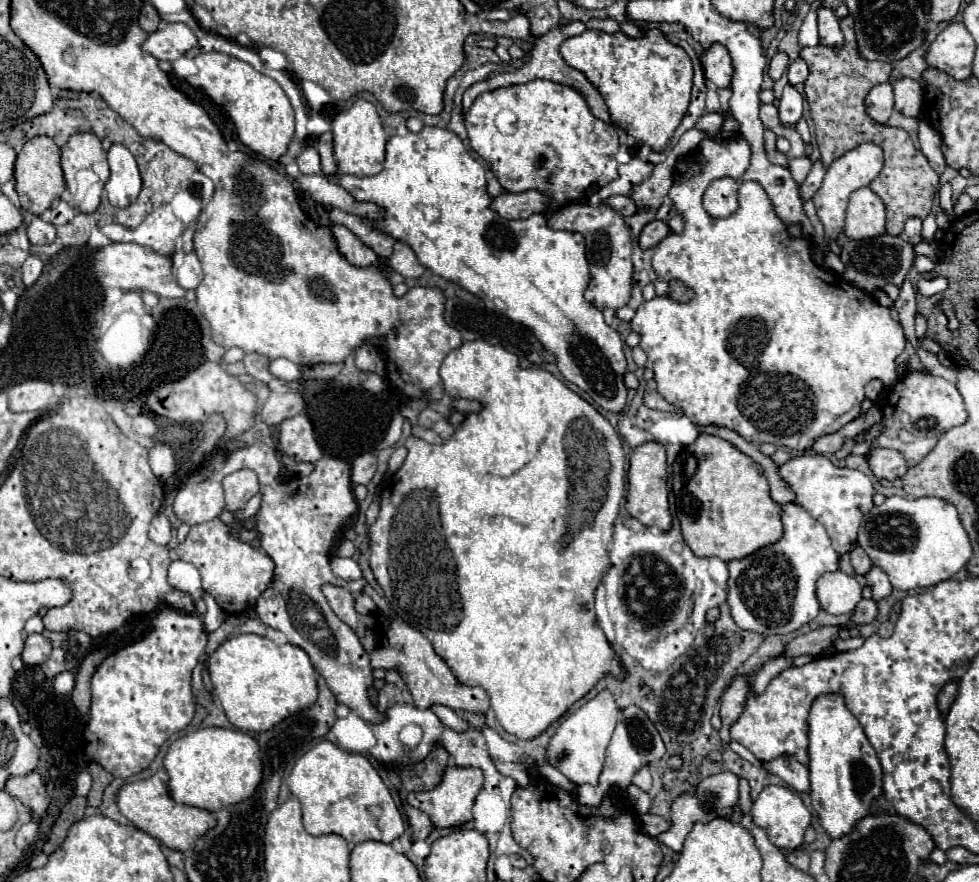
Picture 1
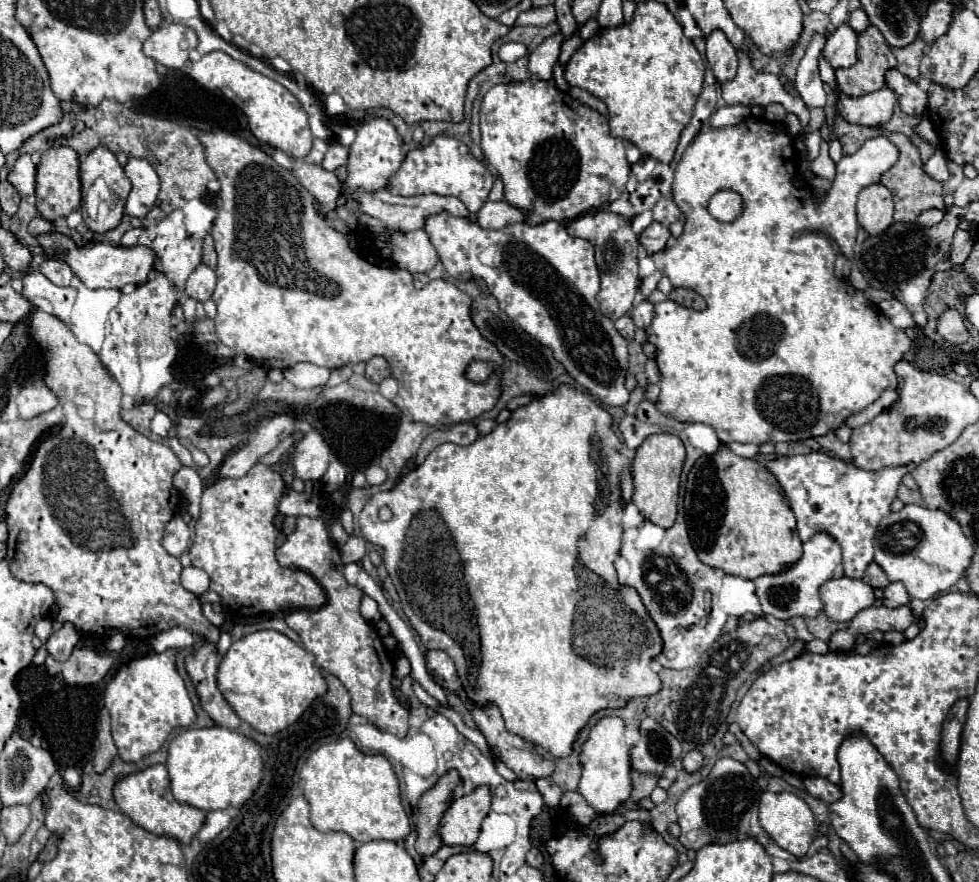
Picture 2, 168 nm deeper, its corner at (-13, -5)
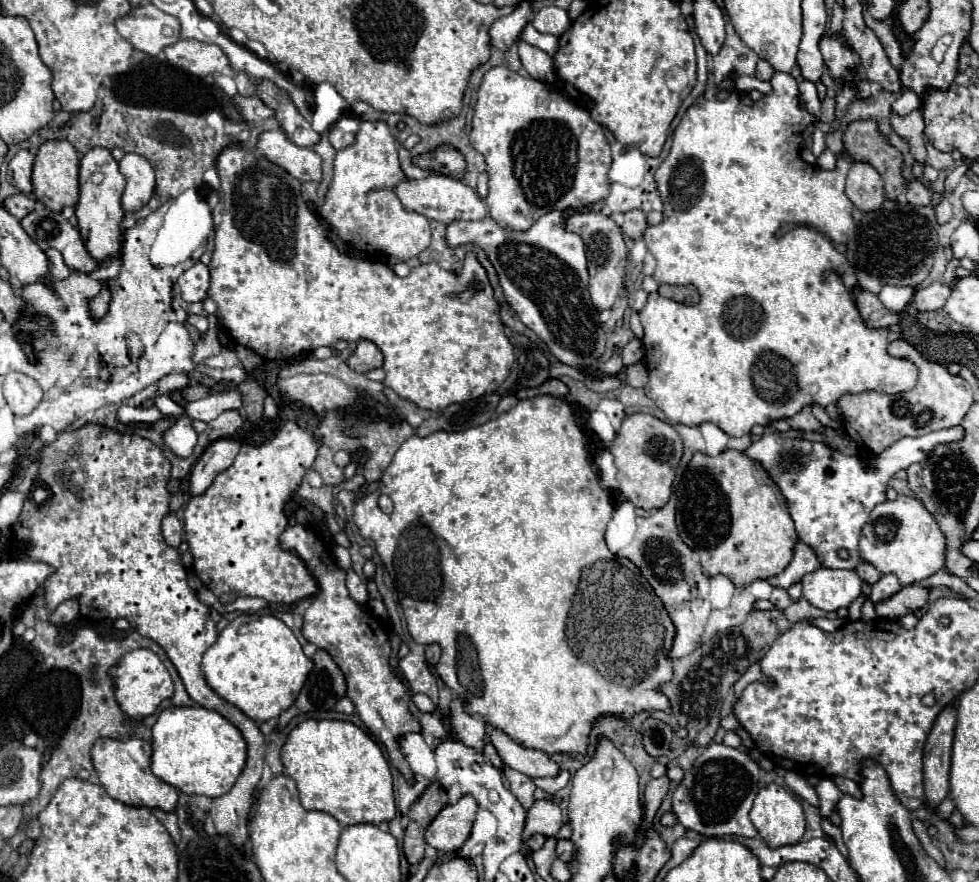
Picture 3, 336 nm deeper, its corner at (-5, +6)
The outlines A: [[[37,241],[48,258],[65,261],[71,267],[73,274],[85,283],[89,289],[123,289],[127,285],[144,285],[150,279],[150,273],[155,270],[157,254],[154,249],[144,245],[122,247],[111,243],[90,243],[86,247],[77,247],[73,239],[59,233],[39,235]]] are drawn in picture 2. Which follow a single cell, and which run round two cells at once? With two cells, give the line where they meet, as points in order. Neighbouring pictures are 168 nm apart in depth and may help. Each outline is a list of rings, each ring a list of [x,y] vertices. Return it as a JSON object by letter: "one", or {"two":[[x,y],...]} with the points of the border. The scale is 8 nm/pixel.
{"A":"one"}

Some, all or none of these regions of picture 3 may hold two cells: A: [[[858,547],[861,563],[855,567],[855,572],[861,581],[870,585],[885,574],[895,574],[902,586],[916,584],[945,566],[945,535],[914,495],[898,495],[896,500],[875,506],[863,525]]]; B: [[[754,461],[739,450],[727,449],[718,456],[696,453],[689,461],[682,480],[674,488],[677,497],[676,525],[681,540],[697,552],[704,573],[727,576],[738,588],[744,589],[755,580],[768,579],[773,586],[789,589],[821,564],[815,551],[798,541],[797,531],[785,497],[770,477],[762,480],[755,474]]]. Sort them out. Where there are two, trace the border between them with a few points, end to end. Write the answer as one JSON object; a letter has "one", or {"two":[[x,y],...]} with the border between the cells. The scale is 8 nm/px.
{"A":{"two":[[861,561],[868,561],[881,575]]},"B":{"two":[[797,540],[790,561],[780,572],[767,578]]}}

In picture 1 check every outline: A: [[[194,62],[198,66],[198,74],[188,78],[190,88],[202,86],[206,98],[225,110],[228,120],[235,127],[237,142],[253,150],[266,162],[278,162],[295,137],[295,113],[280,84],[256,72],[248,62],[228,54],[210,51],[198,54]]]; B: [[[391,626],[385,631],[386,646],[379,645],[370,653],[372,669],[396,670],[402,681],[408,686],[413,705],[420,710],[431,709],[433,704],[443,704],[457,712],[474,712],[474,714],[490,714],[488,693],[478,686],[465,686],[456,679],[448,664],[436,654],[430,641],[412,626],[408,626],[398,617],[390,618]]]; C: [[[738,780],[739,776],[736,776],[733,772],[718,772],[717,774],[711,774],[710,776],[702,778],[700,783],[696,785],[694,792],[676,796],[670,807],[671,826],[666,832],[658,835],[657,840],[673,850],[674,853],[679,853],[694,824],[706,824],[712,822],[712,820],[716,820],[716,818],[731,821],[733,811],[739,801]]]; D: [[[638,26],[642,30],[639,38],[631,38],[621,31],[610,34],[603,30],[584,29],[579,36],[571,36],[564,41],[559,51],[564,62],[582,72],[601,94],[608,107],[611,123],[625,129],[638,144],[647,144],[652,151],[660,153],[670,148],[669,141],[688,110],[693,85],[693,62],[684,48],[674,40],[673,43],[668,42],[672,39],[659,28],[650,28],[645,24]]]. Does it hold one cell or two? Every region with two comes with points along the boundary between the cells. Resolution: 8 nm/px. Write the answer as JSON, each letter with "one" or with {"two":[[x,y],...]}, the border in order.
{"A":"one","B":"one","C":"one","D":"one"}

